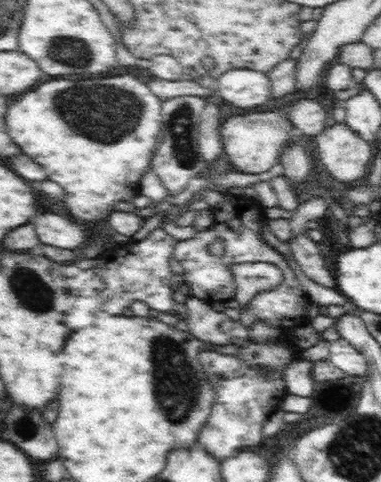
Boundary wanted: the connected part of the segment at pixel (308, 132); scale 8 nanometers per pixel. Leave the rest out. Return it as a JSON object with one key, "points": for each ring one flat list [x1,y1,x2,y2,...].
{"points":[[299,100,290,104,288,109,290,123,305,136,318,135,326,126,327,110,315,100]]}

